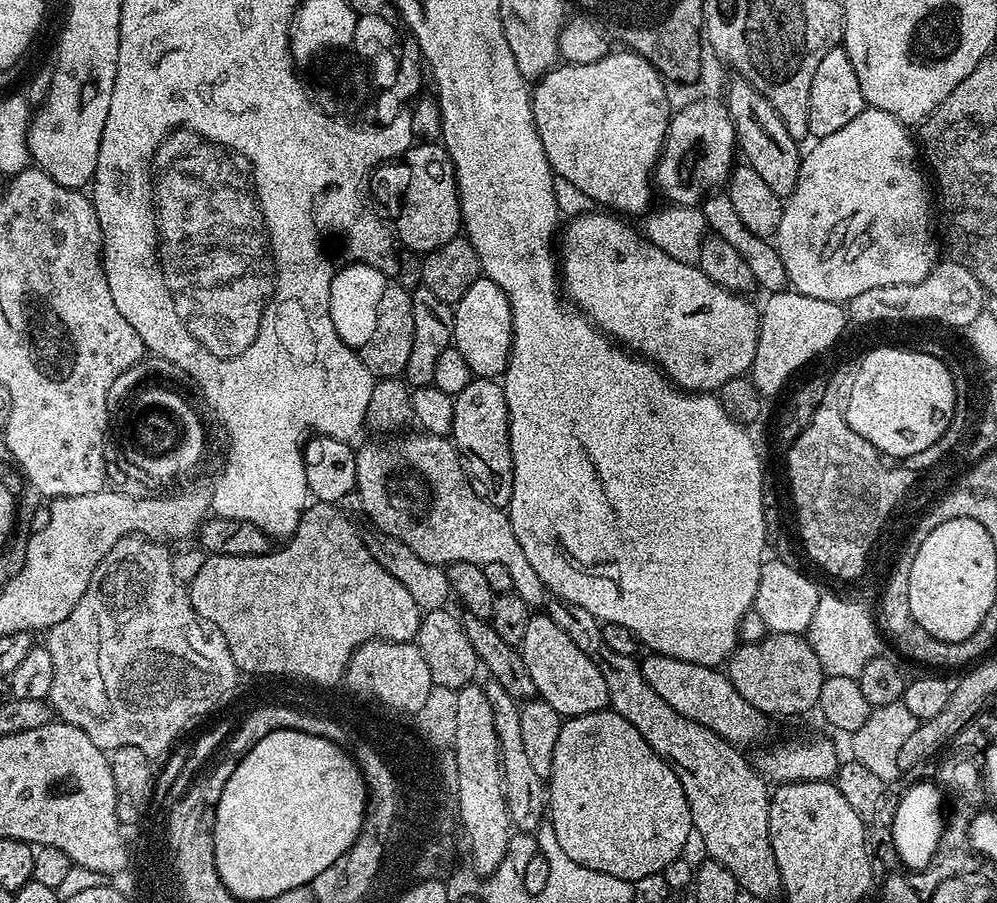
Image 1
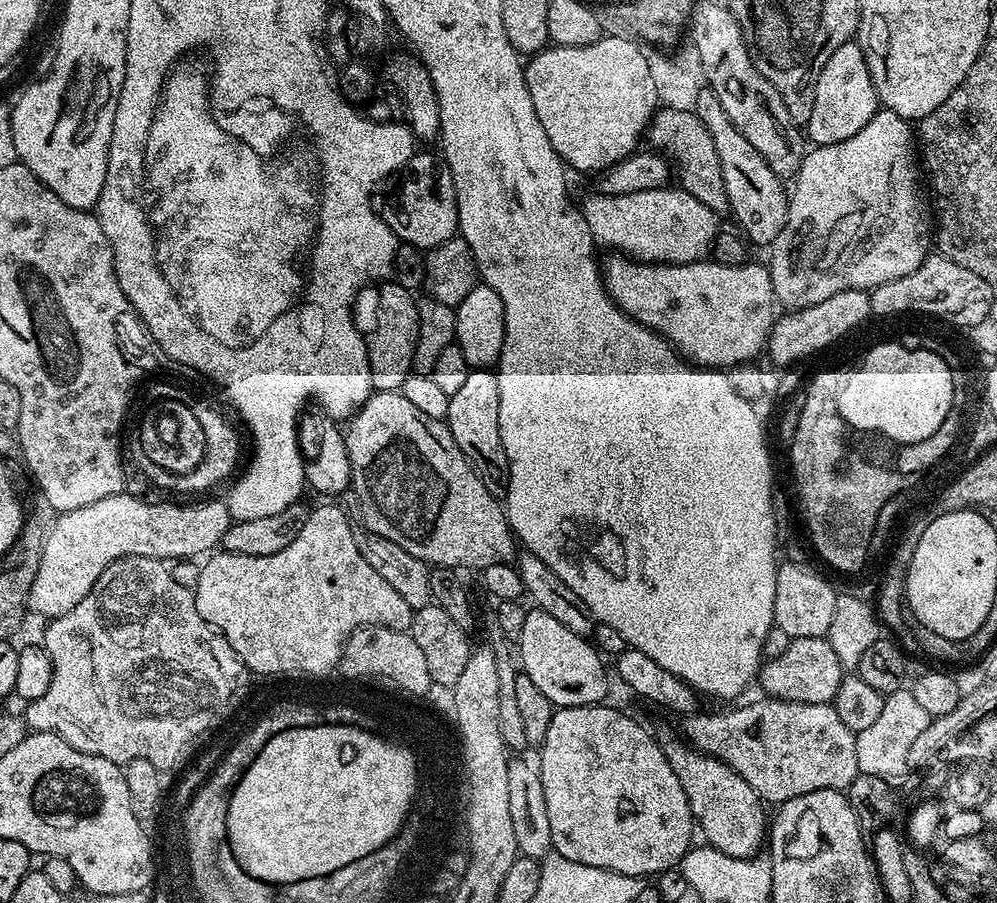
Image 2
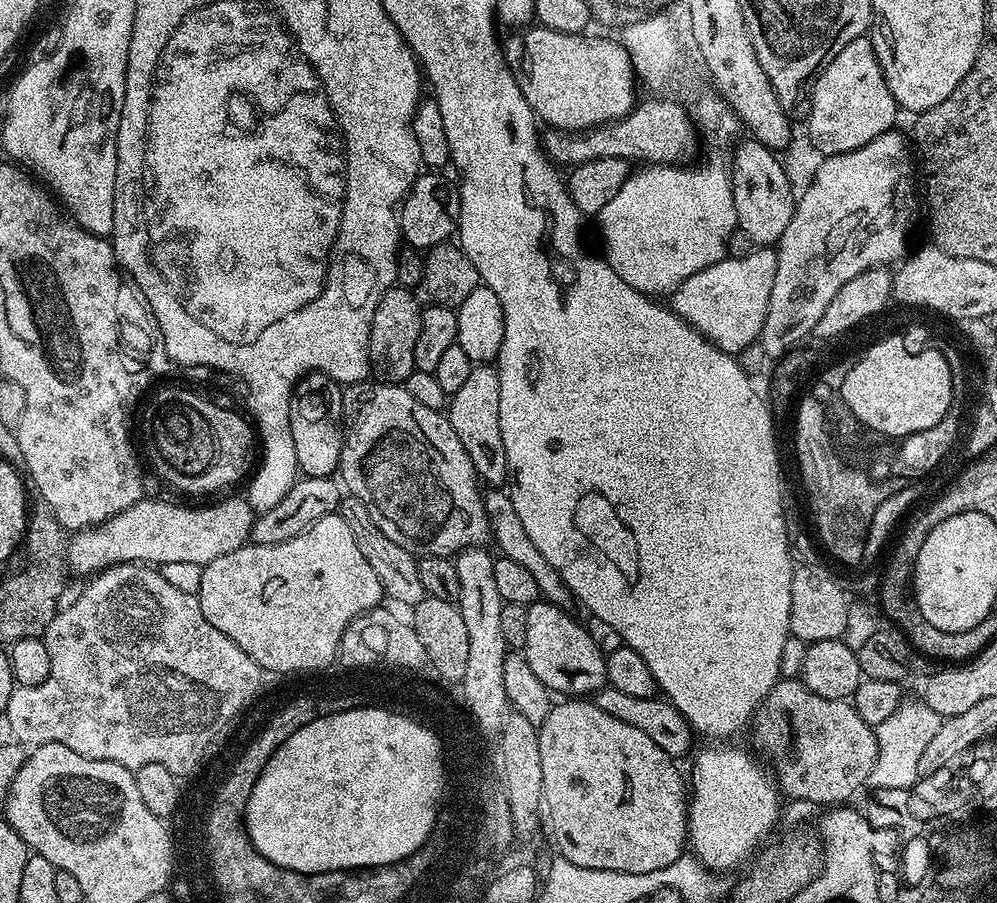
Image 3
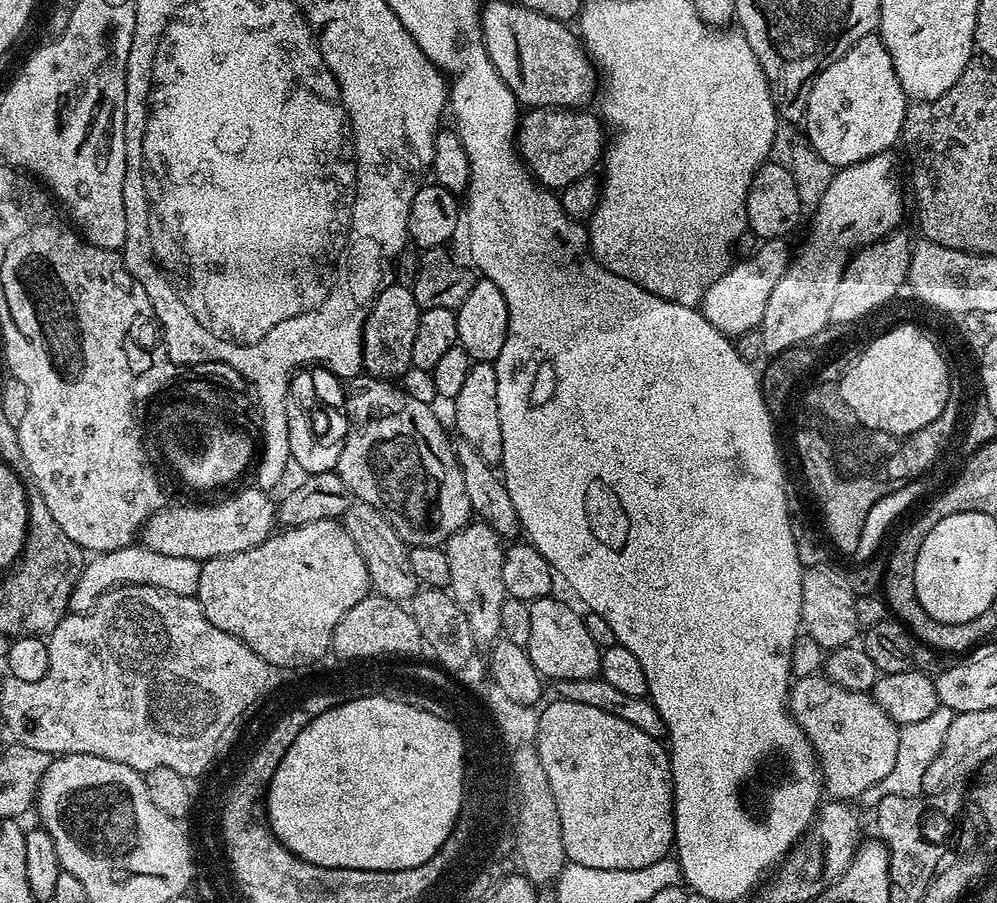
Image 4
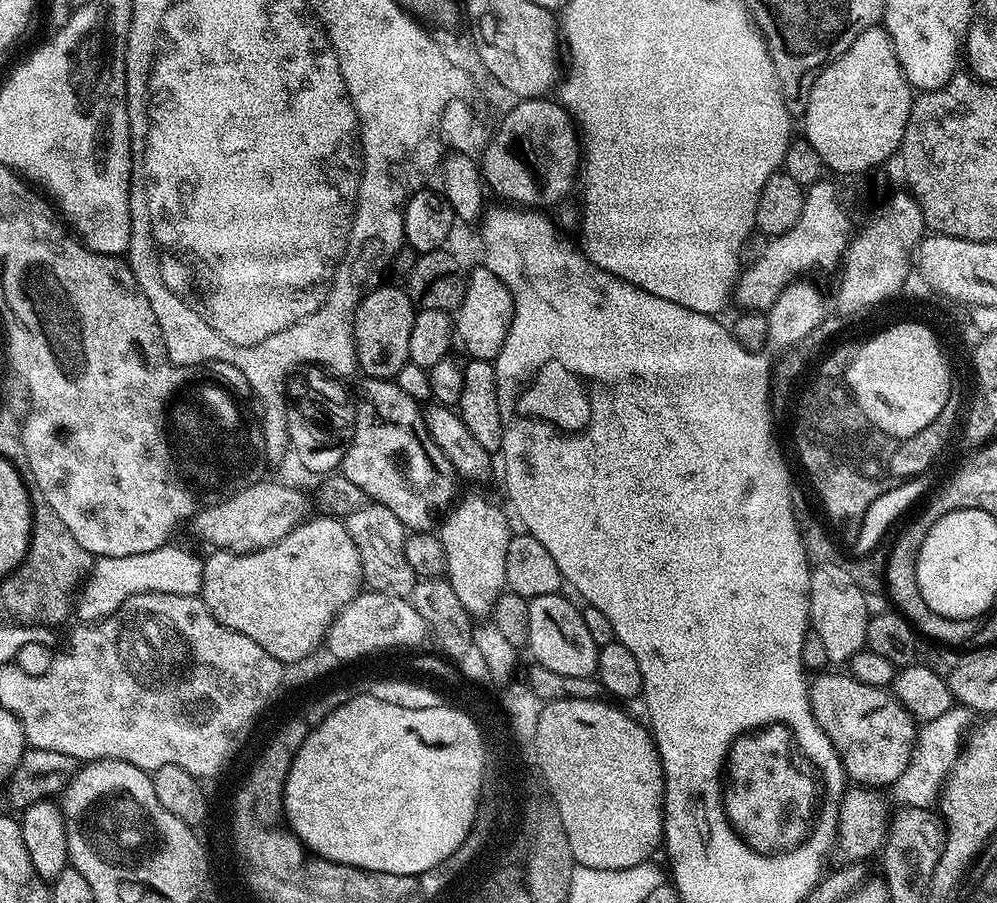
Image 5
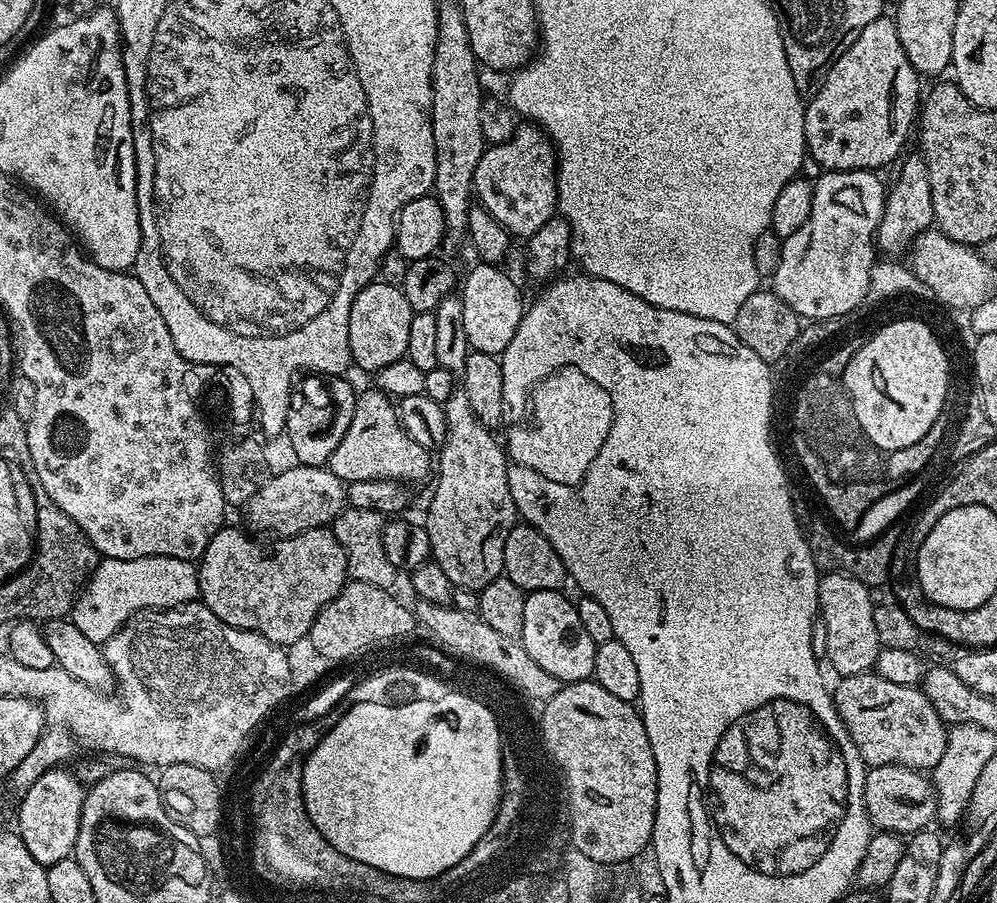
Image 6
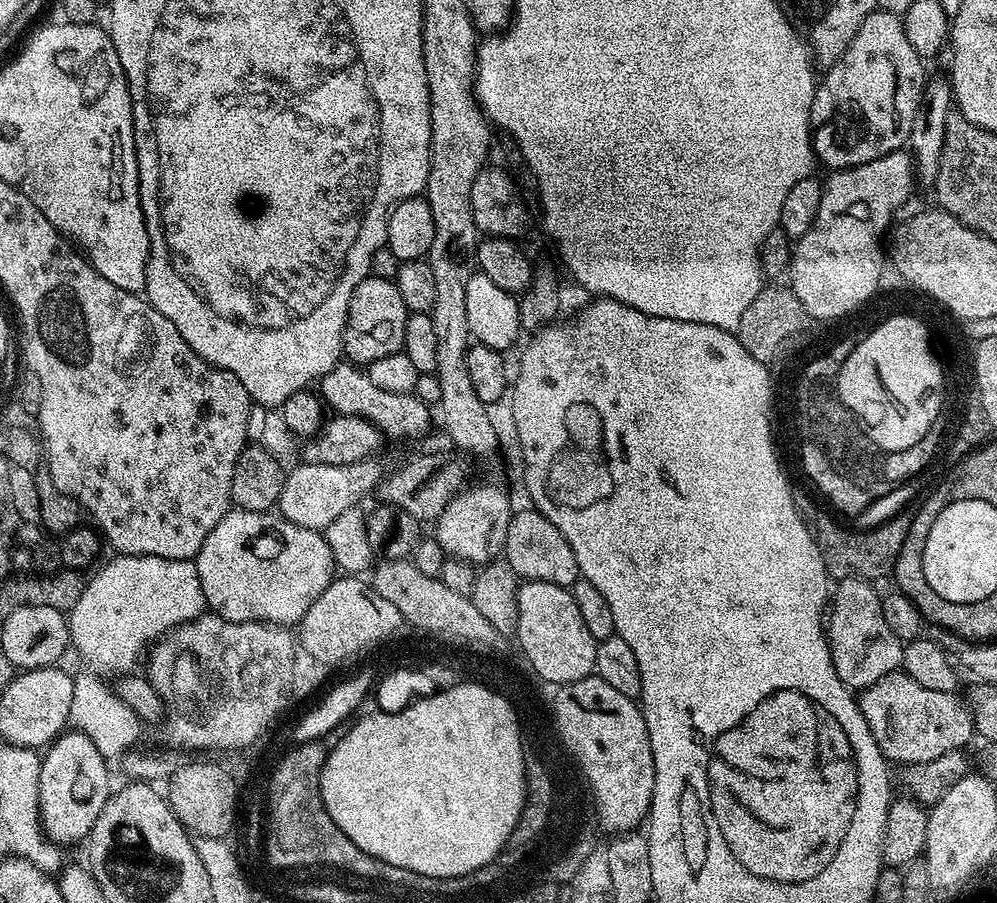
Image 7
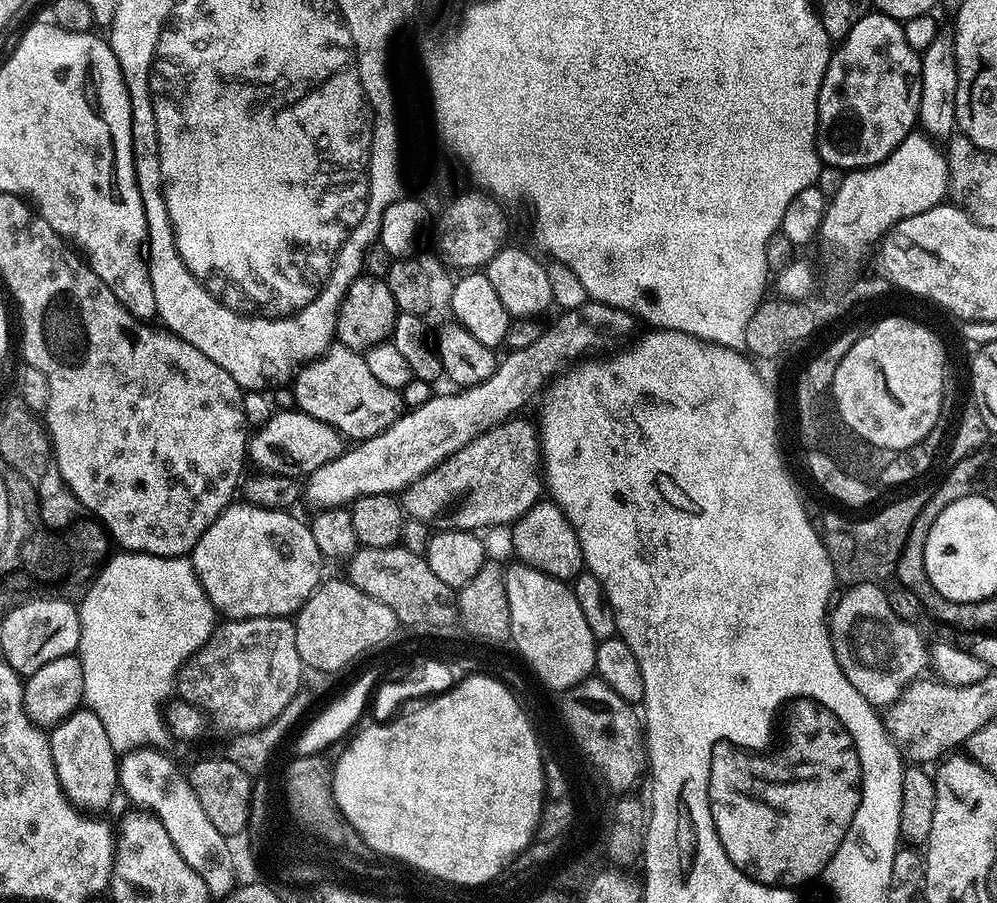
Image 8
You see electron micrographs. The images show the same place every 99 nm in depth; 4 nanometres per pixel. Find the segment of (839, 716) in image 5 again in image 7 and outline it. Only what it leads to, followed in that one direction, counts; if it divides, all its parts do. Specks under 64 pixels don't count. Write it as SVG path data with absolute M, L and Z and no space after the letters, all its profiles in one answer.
M903 670L882 677L878 682L859 693L858 703L862 718L874 736L885 760L893 765L905 766L932 762L956 749L963 749L968 739L973 739L972 713L959 700L959 695L918 686Z

